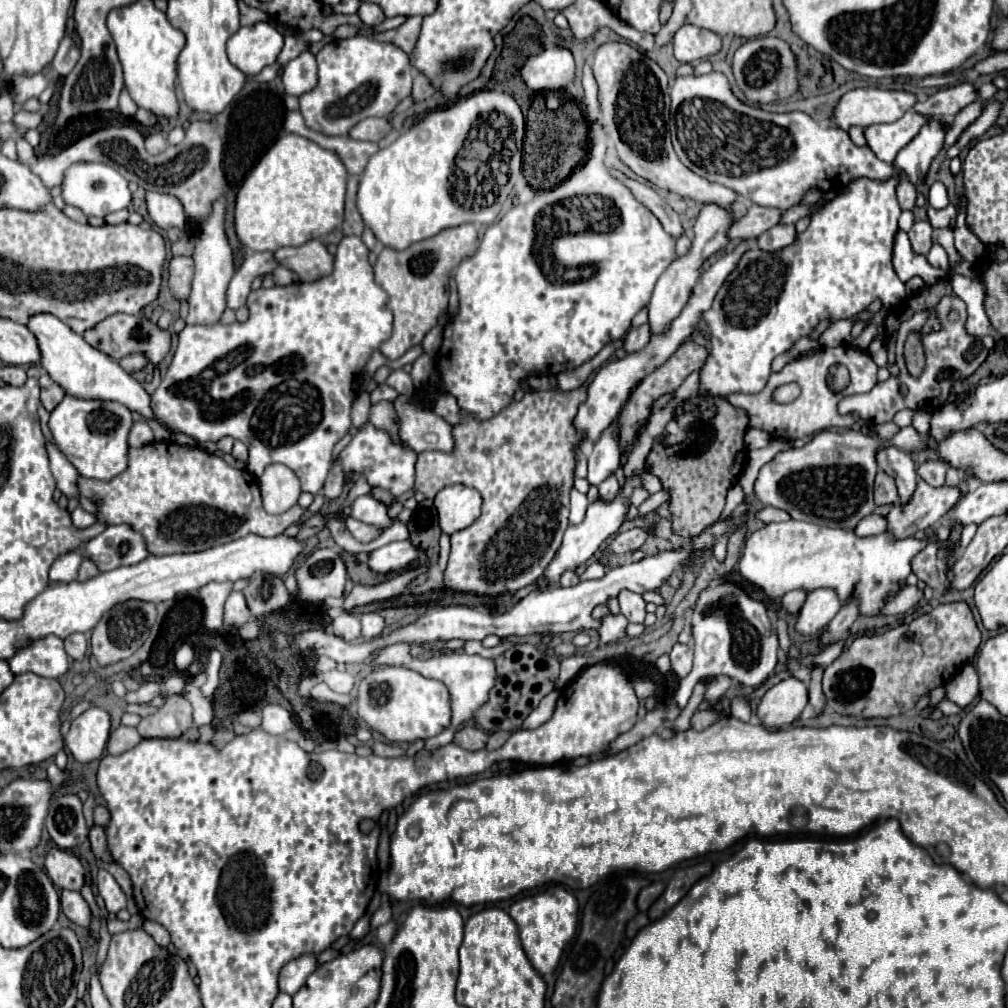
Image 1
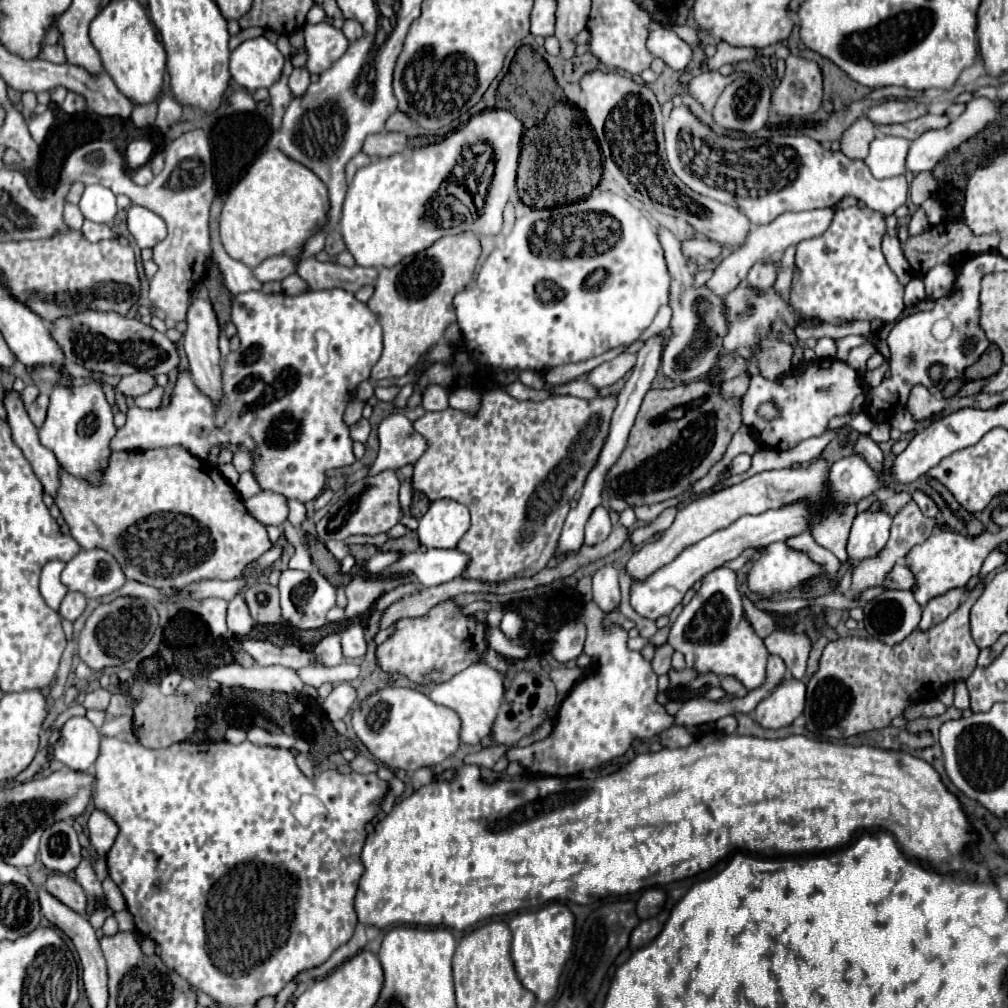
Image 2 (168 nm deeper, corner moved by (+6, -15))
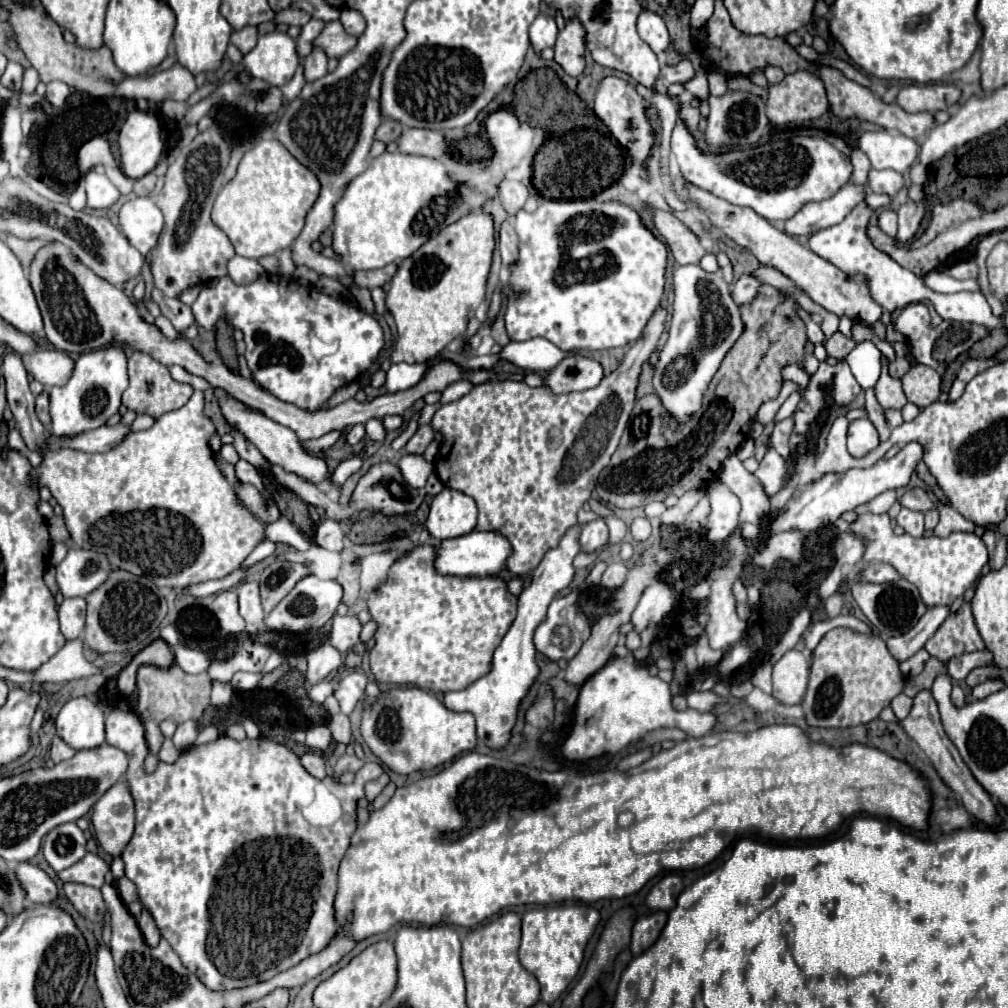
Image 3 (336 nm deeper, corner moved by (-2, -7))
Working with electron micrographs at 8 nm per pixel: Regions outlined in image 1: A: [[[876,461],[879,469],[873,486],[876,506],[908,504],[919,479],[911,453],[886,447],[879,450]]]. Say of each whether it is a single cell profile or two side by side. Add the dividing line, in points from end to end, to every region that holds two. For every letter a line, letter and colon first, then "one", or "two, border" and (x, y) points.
A: two, border (879, 470), (881, 469), (893, 477), (898, 496), (897, 504)

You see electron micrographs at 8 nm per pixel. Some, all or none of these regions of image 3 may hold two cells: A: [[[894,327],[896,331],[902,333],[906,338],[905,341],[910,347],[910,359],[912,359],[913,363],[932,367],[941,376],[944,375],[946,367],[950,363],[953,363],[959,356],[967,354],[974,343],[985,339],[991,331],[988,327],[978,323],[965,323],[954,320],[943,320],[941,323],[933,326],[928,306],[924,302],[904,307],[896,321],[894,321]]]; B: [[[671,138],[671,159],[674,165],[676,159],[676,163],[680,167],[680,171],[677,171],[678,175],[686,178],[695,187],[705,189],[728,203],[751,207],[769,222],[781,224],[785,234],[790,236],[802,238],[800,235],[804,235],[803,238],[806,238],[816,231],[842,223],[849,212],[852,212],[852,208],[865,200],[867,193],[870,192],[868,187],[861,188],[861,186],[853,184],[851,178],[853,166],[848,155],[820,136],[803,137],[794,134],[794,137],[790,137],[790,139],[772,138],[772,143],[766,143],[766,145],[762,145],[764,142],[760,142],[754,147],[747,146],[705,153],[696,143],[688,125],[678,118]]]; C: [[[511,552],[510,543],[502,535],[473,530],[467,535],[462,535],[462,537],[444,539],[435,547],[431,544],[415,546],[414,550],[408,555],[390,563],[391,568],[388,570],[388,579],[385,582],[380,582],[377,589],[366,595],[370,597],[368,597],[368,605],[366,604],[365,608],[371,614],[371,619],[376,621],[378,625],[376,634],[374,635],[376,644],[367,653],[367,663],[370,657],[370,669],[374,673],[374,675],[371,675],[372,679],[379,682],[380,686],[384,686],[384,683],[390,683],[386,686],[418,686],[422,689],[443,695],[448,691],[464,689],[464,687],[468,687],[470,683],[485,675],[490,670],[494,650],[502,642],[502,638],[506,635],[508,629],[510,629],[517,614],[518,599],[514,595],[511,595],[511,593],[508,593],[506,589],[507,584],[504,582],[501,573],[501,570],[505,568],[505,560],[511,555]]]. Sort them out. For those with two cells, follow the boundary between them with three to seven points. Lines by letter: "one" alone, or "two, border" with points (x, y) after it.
A: one
B: two, border (851, 181), (846, 182), (829, 198), (804, 202), (792, 216), (788, 217), (781, 224)
C: two, border (433, 546), (432, 566), (440, 574), (462, 577), (469, 575), (501, 575)

